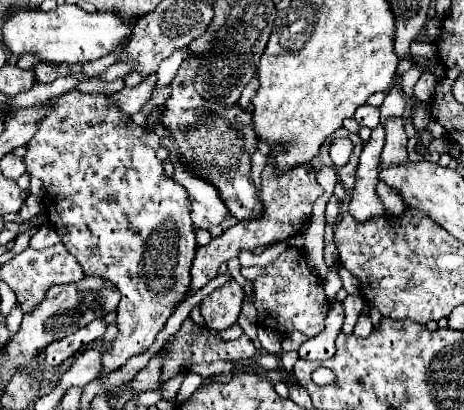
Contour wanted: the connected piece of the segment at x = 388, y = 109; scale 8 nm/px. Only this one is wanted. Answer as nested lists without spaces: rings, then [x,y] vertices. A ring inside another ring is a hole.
[[[392,88],[392,90],[388,92],[388,96],[386,96],[380,112],[382,112],[382,120],[384,120],[386,116],[404,116],[404,112],[406,112],[406,102],[404,102],[402,90]]]

